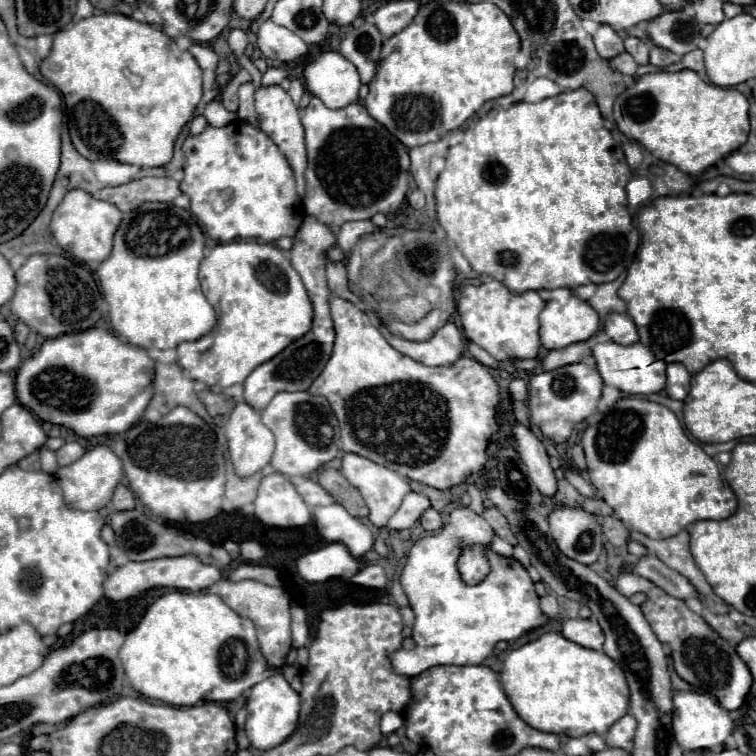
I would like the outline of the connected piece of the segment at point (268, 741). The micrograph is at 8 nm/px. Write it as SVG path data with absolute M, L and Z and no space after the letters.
M282 674L270 676L262 680L260 684L252 686L248 692L248 718L246 718L246 734L250 738L250 744L258 750L270 750L276 748L276 744L282 744L292 736L298 724L300 714L300 696L294 692L294 688L286 682Z

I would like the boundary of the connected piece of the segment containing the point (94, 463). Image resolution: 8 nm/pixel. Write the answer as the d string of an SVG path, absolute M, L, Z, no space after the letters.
M94 446L80 460L60 468L56 472L58 484L64 492L64 502L76 510L100 510L104 508L114 494L114 488L122 482L124 470L122 460L108 446Z

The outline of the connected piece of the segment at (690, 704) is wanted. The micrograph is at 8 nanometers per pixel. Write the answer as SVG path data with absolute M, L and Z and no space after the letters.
M674 692L674 736L684 750L698 750L706 748L712 752L724 750L724 744L728 736L734 730L734 722L730 718L730 712L726 708L720 708L720 704L709 694L703 692Z

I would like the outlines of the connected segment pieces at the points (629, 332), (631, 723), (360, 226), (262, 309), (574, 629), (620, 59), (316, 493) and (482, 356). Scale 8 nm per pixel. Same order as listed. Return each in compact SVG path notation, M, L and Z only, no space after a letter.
M608 314L608 318L604 320L604 332L622 346L630 346L638 342L636 324L626 314Z
M626 714L626 716L622 716L618 722L614 722L610 726L610 730L606 734L606 742L608 742L608 746L632 750L634 732L636 732L636 718Z
M358 220L358 222L346 222L340 232L338 232L338 246L344 252L352 252L358 238L364 234L372 234L374 232L374 224L370 220Z
M228 242L218 244L200 264L200 284L208 302L218 314L218 324L212 332L198 338L196 342L184 342L176 348L178 364L188 370L194 380L202 380L208 386L228 388L248 378L252 368L270 360L282 352L292 340L298 340L312 326L312 302L304 292L304 284L298 272L292 268L284 252L272 244L260 242Z
M574 618L564 622L562 626L562 634L564 638L584 646L584 648L592 648L592 650L602 650L604 644L604 632L600 628L600 624L592 618Z
M628 52L612 58L612 60L610 60L610 66L612 66L614 70L622 72L622 74L634 74L634 72L638 70L638 64L634 62L634 58L632 58Z
M310 478L298 480L296 490L298 490L300 496L304 498L304 502L306 502L308 506L314 506L314 508L336 502L336 500L332 500L332 496L328 496L328 492L324 492L324 488L320 488L318 482L314 482L314 480L310 480Z
M468 340L466 350L468 350L480 364L484 364L484 366L488 366L488 368L498 368L498 362L496 362L484 348L480 348L478 344L472 344L472 340Z

